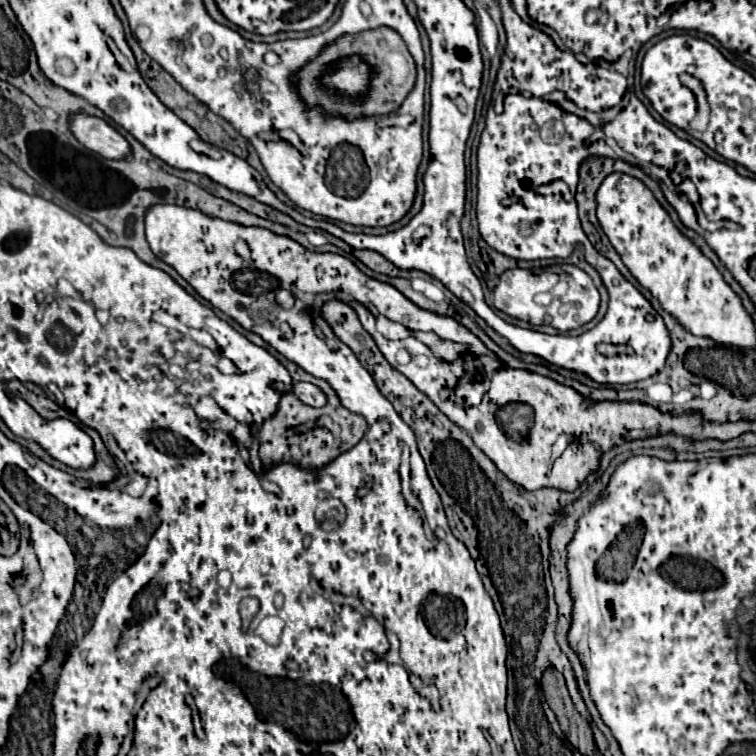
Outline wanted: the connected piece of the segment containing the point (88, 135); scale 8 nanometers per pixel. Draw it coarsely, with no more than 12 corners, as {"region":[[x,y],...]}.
{"region":[[74,116],[80,144],[108,160],[132,156],[128,140],[100,118]]}

